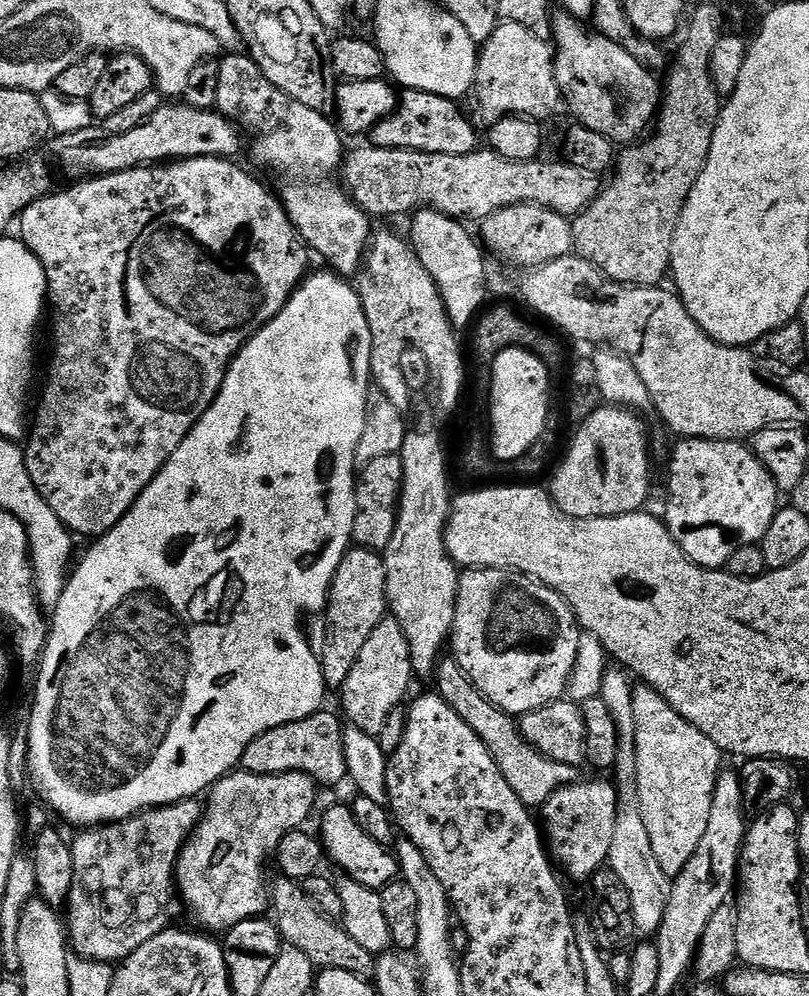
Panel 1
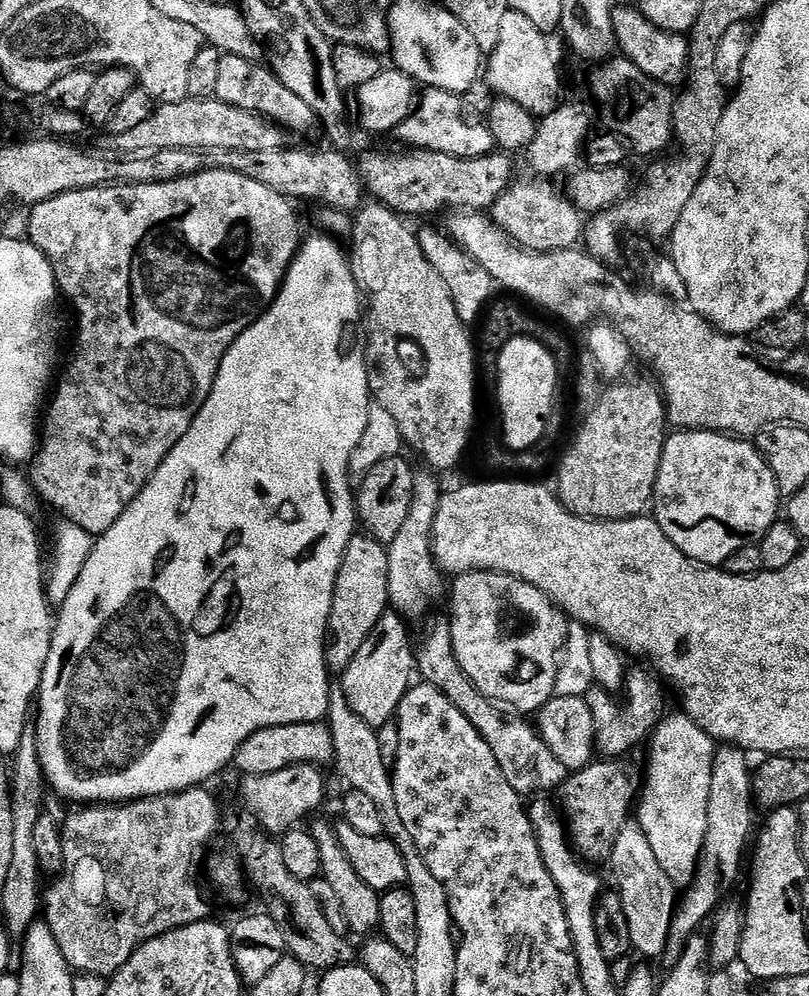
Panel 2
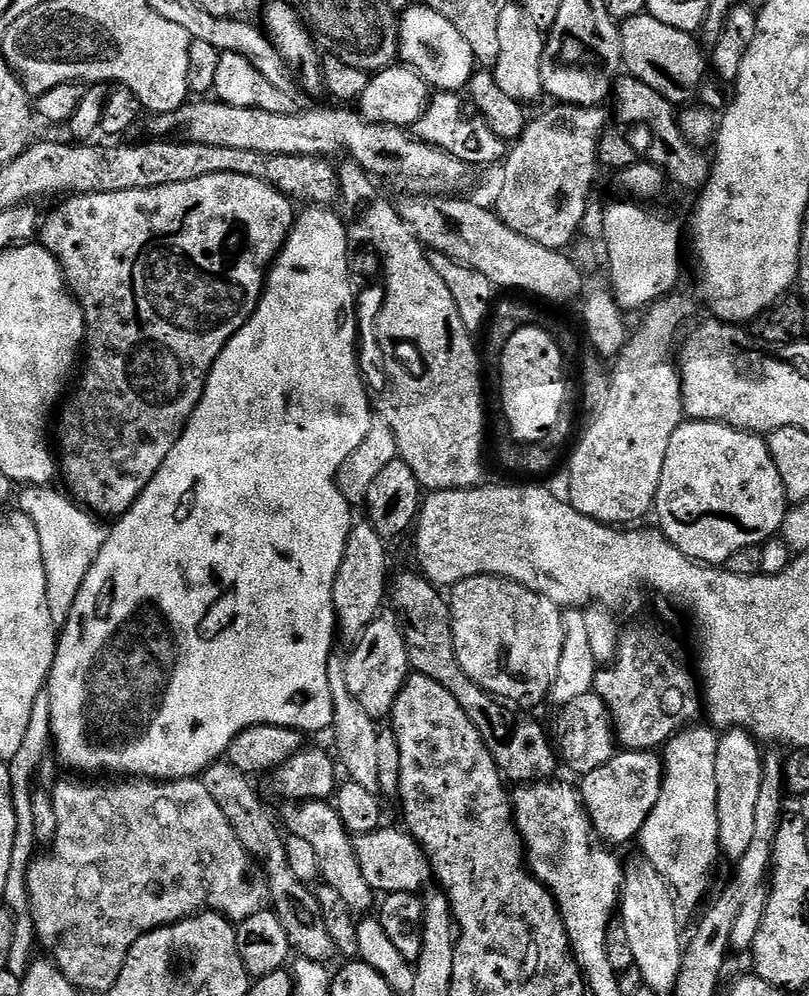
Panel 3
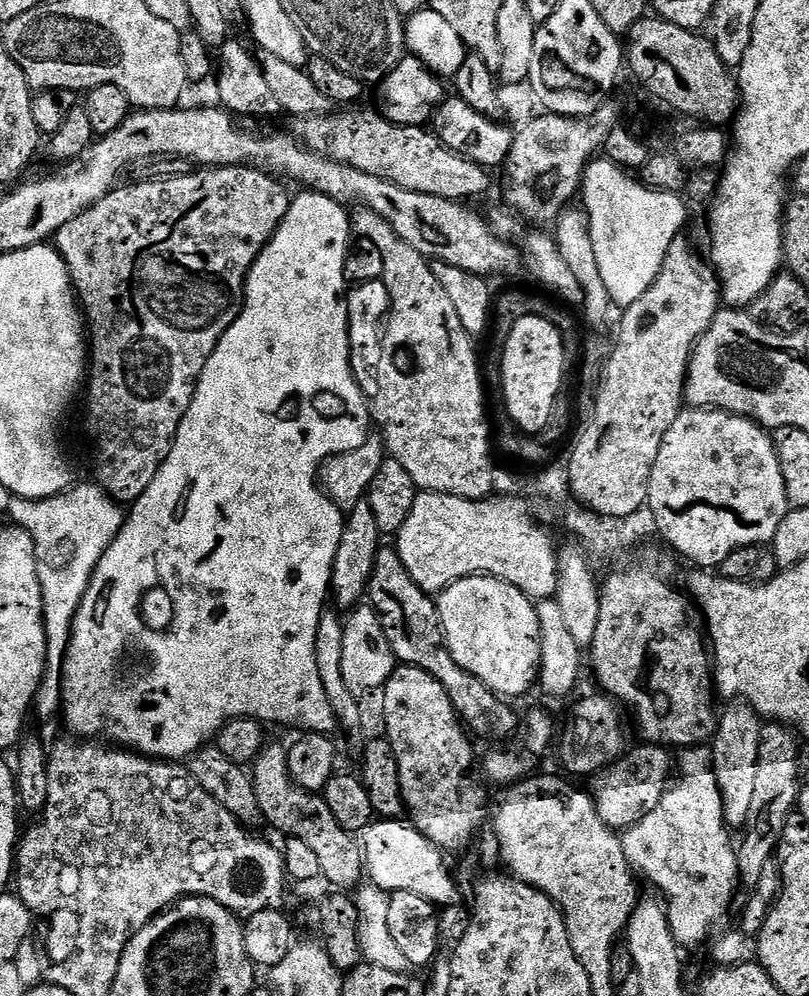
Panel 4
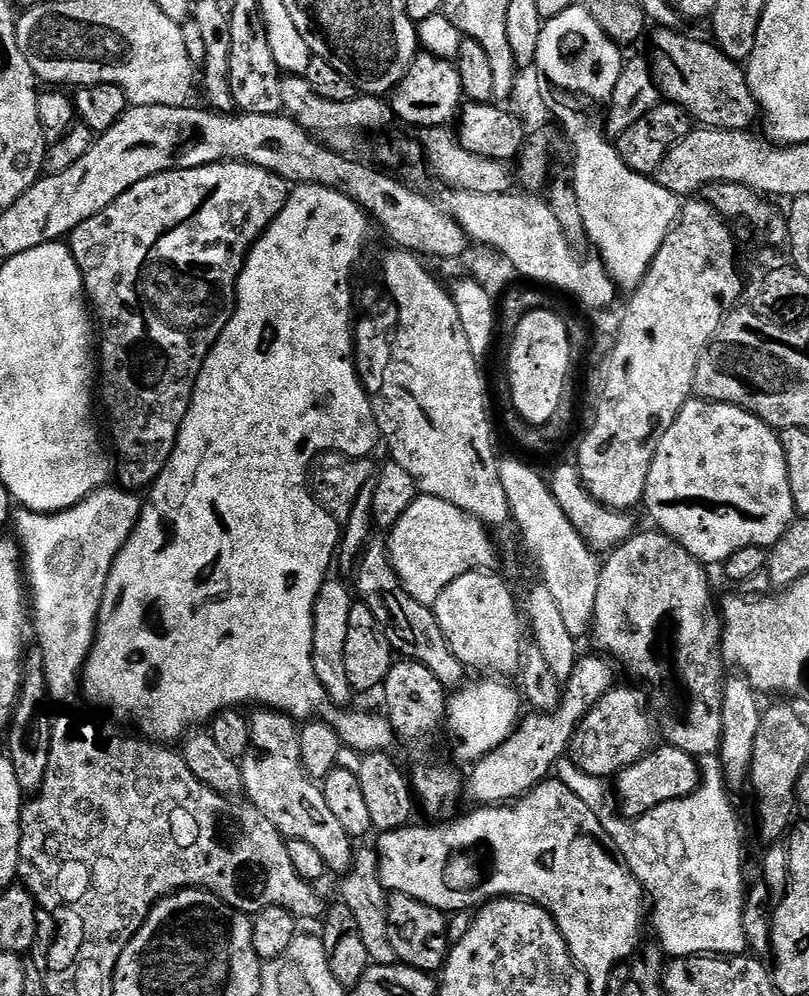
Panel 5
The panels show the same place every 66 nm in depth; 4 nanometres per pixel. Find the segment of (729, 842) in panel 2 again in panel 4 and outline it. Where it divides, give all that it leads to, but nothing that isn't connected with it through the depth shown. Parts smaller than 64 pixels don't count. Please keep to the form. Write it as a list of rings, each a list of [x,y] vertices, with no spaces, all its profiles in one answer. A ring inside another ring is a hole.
[[[736,702],[728,706],[725,712],[723,709],[719,713],[716,735],[710,741],[718,778],[718,790],[722,794],[722,814],[729,829],[732,830],[743,829],[750,818],[750,805],[752,805],[758,770],[758,742],[761,727],[760,715],[747,704]]]

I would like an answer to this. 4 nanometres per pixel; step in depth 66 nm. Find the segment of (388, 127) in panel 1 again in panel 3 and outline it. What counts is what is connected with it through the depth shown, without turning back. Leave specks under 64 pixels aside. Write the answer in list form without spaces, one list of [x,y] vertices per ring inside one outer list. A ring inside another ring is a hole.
[[[437,91],[431,97],[422,118],[418,118],[418,122],[412,125],[410,129],[412,135],[417,140],[440,148],[446,154],[467,164],[479,166],[479,164],[497,163],[496,165],[499,165],[507,156],[509,145],[502,138],[498,138],[498,134],[494,134],[490,126],[486,126],[483,116],[473,114],[466,107],[465,101],[463,99],[460,101],[459,98],[460,96],[455,91]]]

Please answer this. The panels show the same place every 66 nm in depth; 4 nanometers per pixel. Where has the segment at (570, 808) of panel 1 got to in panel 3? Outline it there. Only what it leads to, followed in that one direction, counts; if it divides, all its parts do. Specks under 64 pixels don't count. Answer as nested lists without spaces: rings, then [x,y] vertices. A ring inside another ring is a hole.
[[[620,750],[610,762],[598,766],[598,770],[590,770],[590,774],[579,777],[578,791],[593,833],[599,839],[601,836],[605,845],[616,846],[612,844],[628,844],[631,840],[633,843],[639,837],[663,785],[664,762],[655,751]]]

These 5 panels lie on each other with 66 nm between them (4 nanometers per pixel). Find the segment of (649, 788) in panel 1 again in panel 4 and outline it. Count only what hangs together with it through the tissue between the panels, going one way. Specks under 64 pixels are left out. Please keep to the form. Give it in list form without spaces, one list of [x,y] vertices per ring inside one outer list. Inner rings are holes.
[[[697,746],[681,751],[678,756],[678,780],[679,776],[681,784],[673,783],[664,793],[662,802],[658,802],[658,806],[654,806],[654,810],[650,810],[650,814],[641,818],[633,828],[627,829],[622,839],[628,863],[661,892],[659,895],[666,901],[670,930],[676,943],[688,949],[702,943],[711,934],[712,927],[727,914],[732,895],[738,892],[740,875],[734,840],[732,844],[733,833],[722,814],[722,794],[718,790],[711,747]]]

